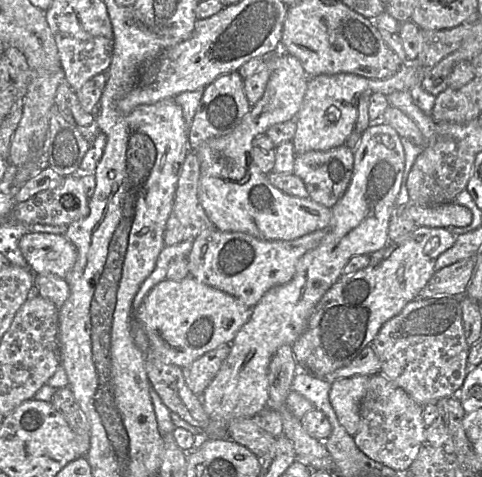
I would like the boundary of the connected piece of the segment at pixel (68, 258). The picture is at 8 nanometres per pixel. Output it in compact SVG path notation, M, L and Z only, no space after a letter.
M27 233L20 238L19 248L34 274L65 278L76 261L76 250L64 234Z

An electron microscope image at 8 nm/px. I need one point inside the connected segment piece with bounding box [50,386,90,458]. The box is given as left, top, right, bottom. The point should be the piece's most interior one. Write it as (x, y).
(63, 400)

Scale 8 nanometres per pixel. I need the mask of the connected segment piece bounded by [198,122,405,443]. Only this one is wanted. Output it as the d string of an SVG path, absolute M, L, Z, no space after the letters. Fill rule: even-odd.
M371 123L362 133L361 140L354 150L354 167L350 185L342 198L331 208L331 223L326 229L325 236L315 248L299 258L295 273L289 282L269 289L252 307L249 320L229 344L228 356L213 380L205 388L202 394L202 404L209 423L202 430L203 437L198 439L198 443L211 439L228 439L228 426L232 420L253 418L268 406L268 368L275 352L283 345L292 345L303 333L316 304L325 292L338 281L350 258L357 255L370 255L389 243L388 227L396 208L396 198L400 191L404 168L405 154L399 134L386 123Z

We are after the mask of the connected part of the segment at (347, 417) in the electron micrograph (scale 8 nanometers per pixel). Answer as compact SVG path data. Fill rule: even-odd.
M369 376L338 379L331 384L329 400L339 423L352 438L359 428L360 403L365 396Z

